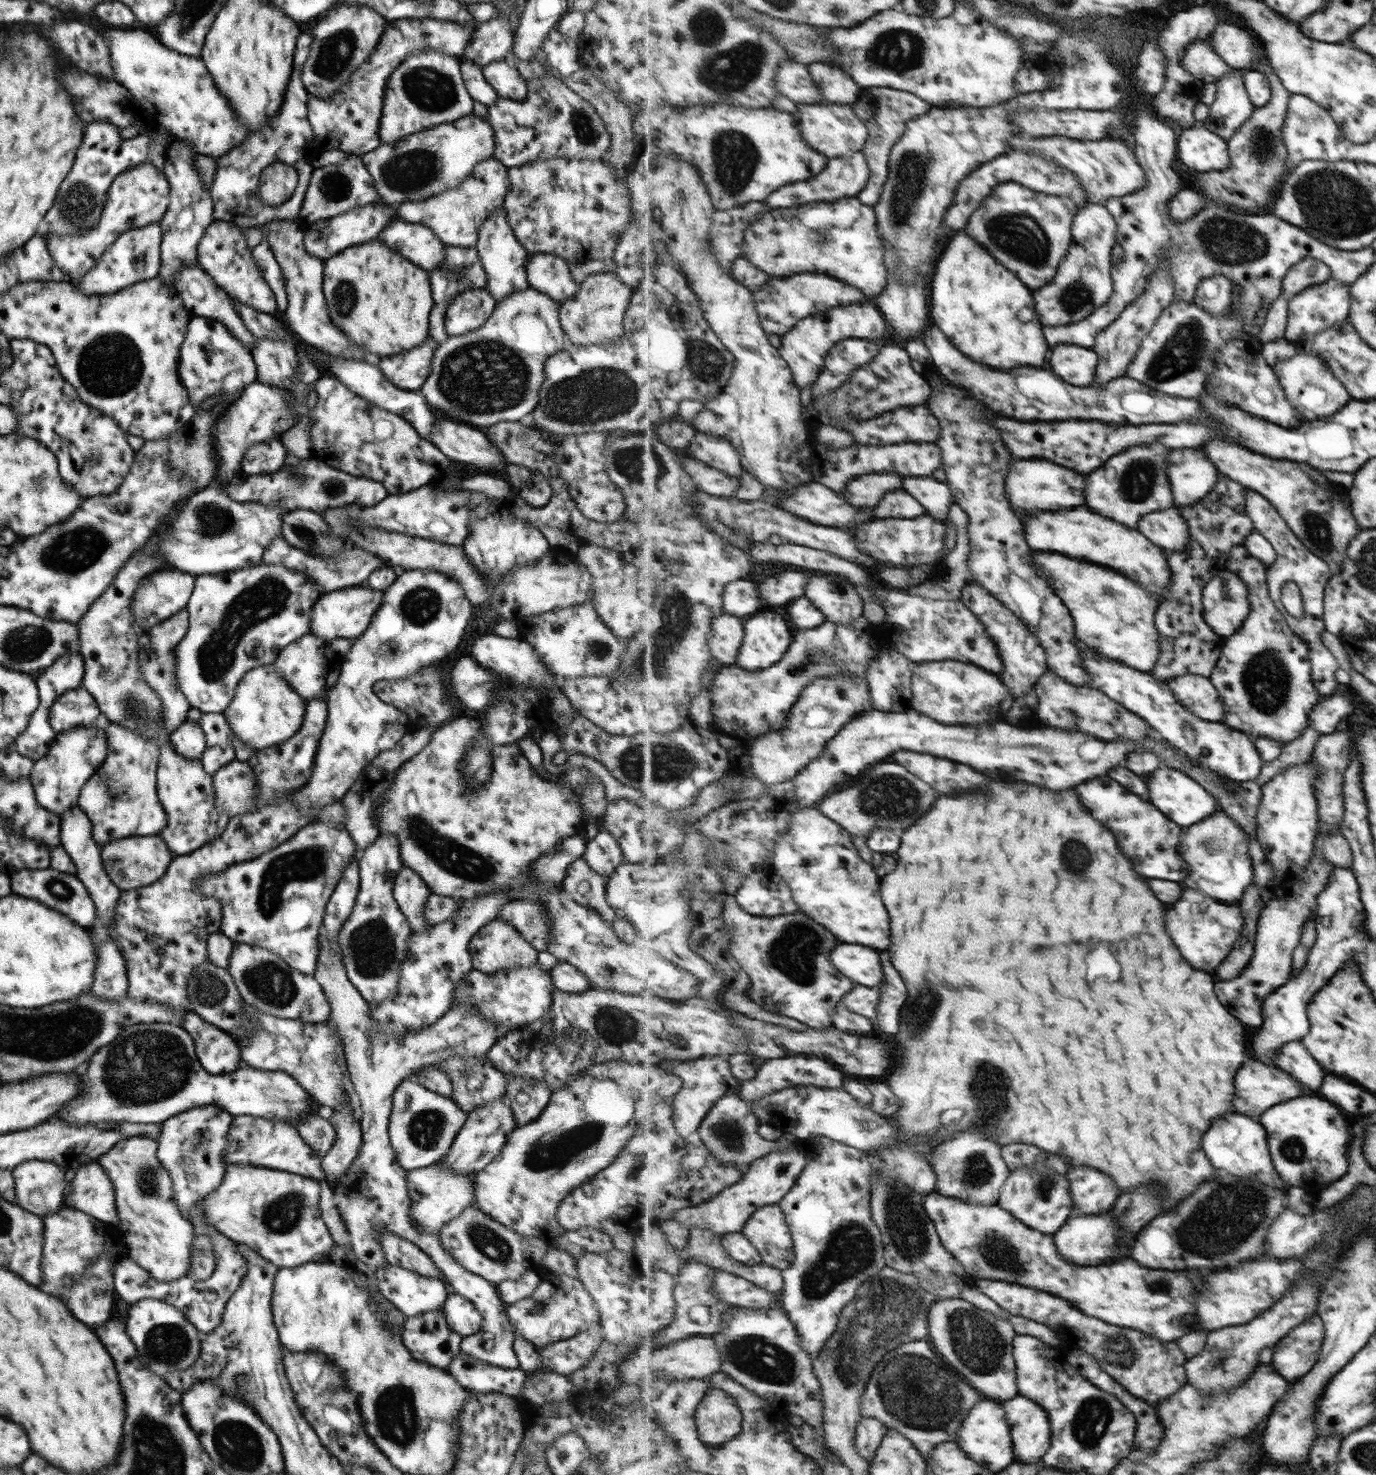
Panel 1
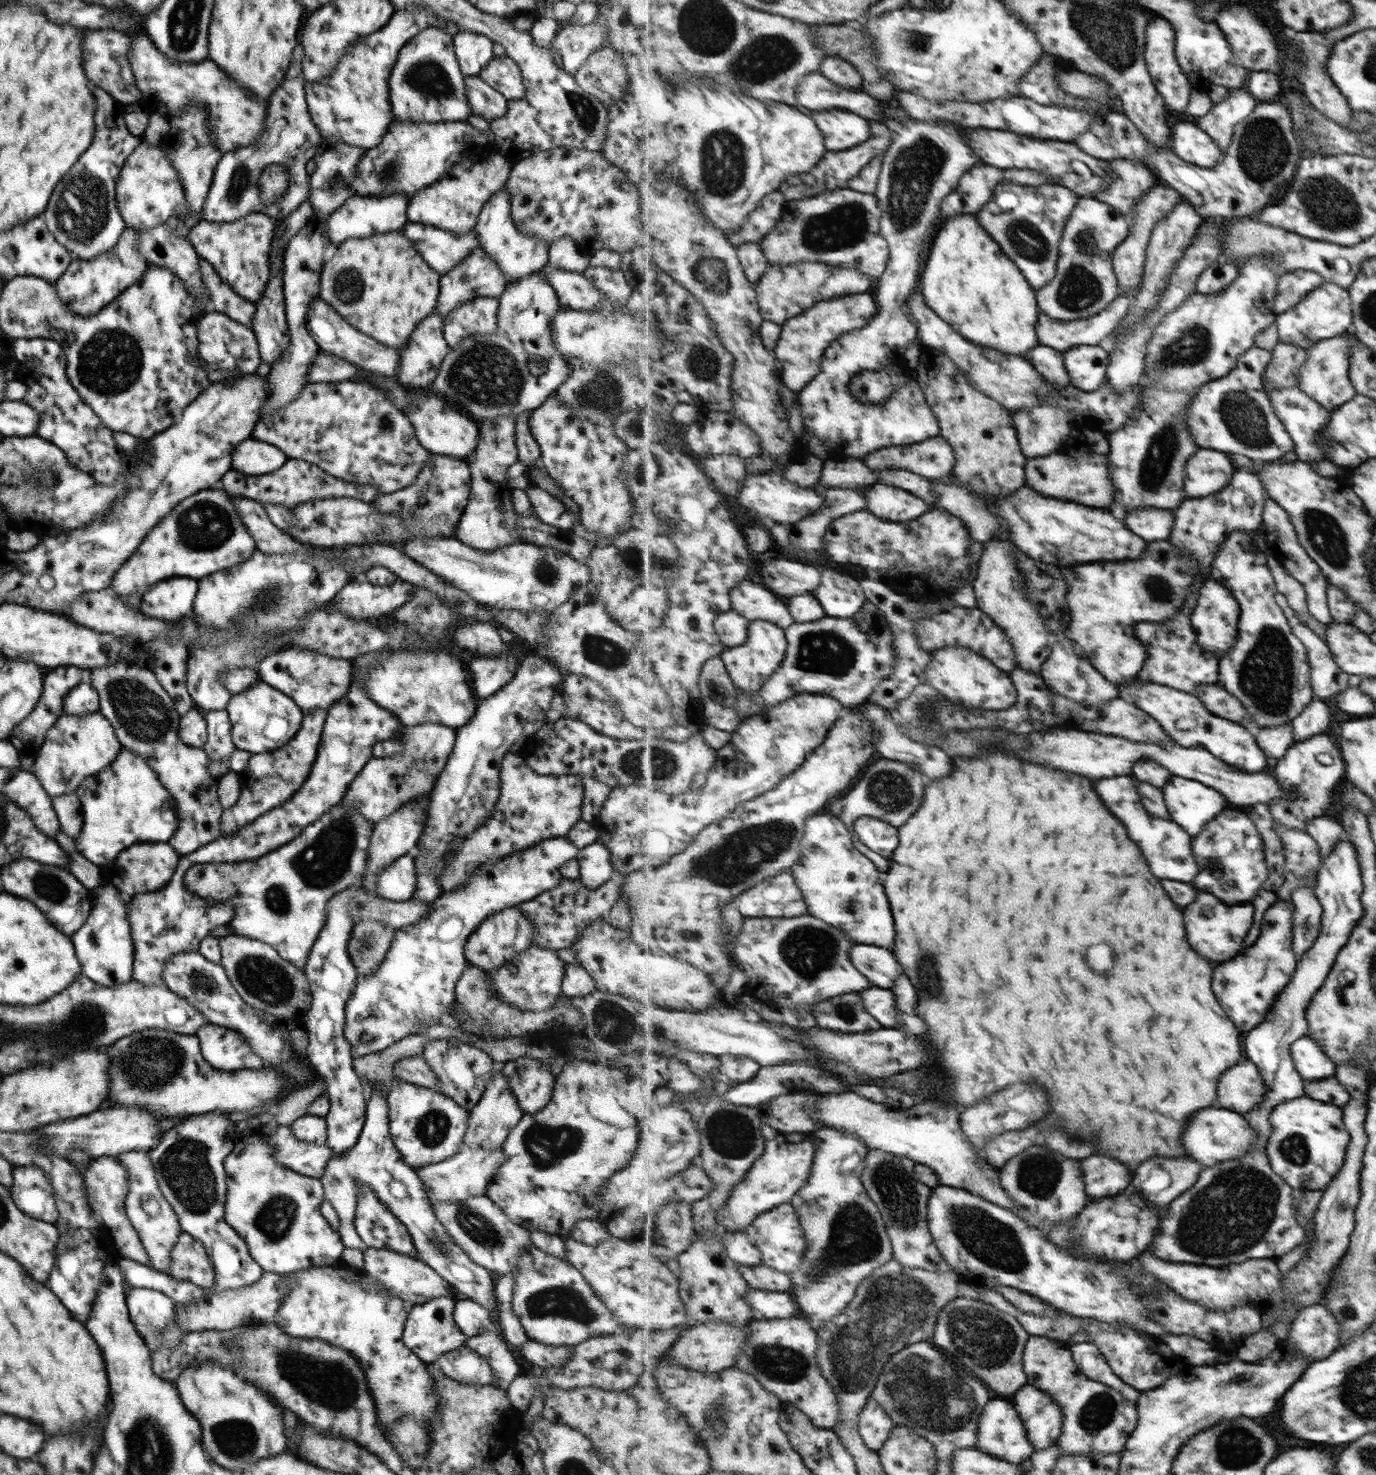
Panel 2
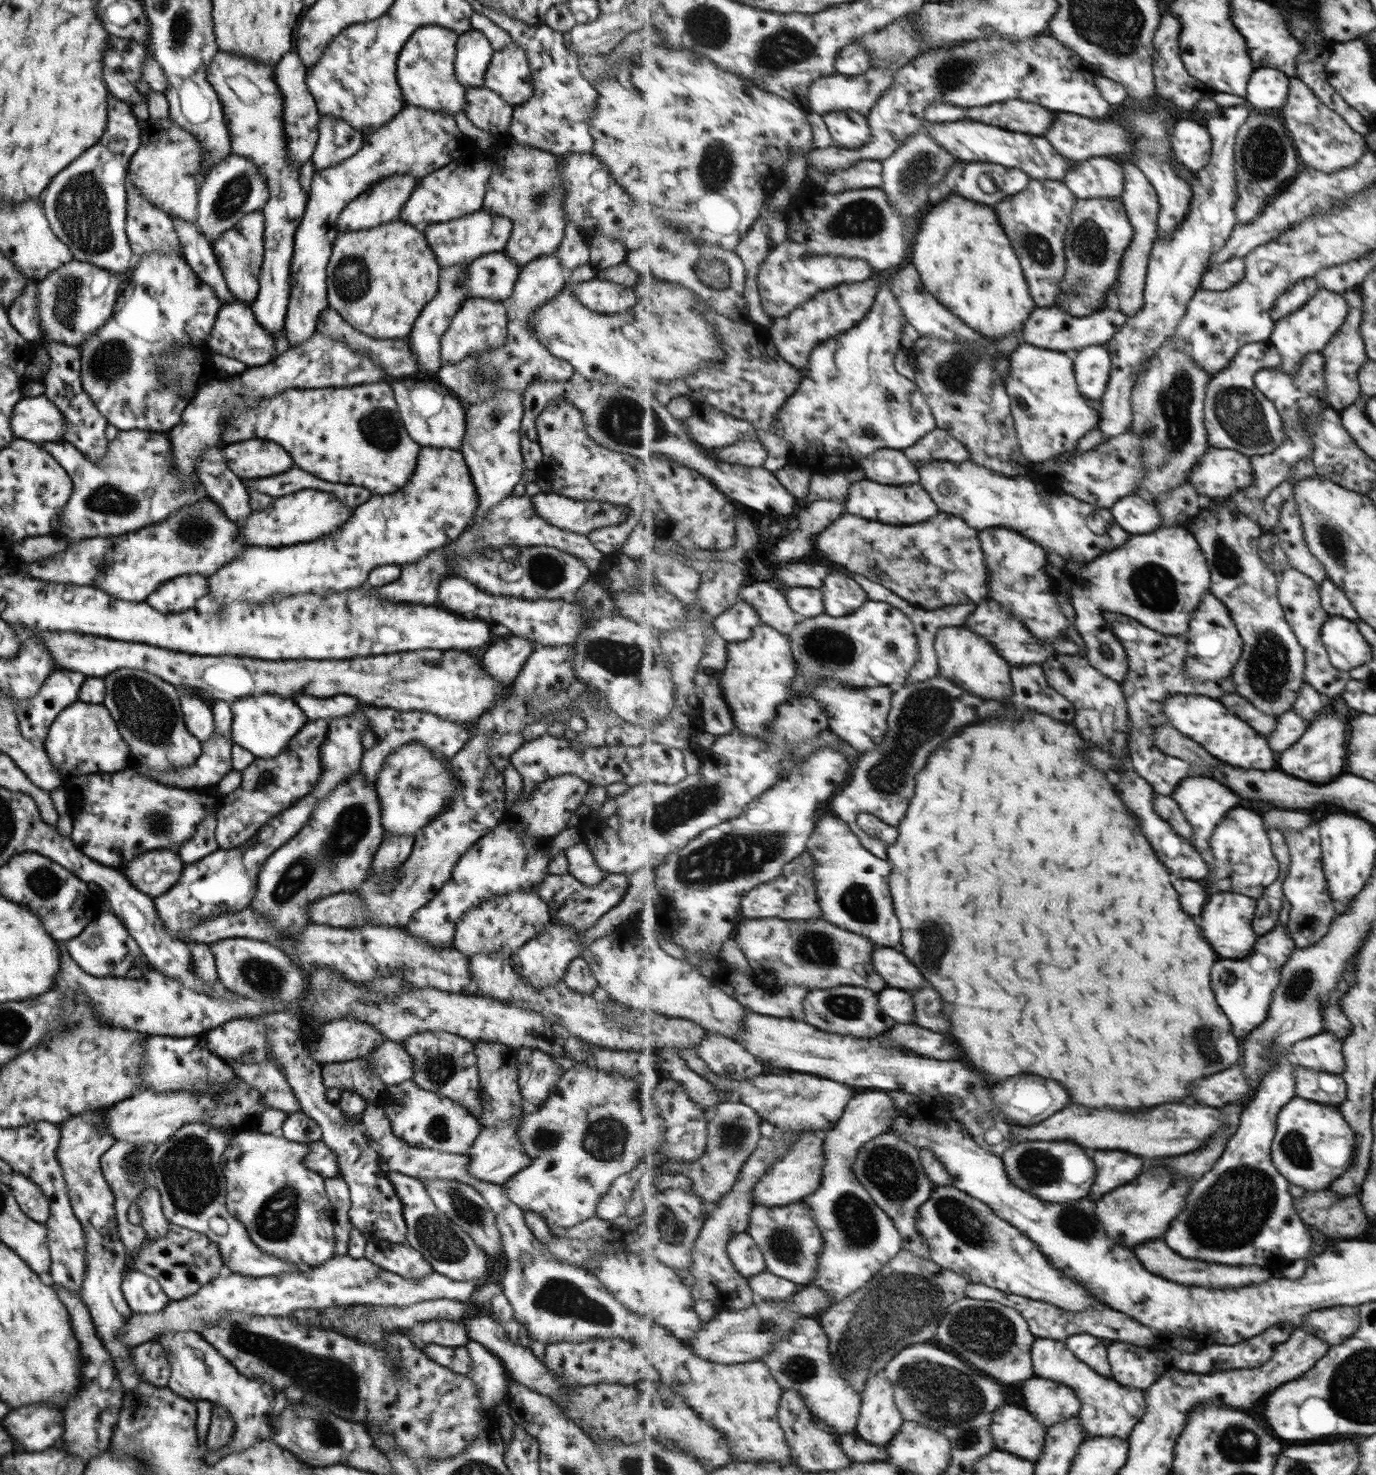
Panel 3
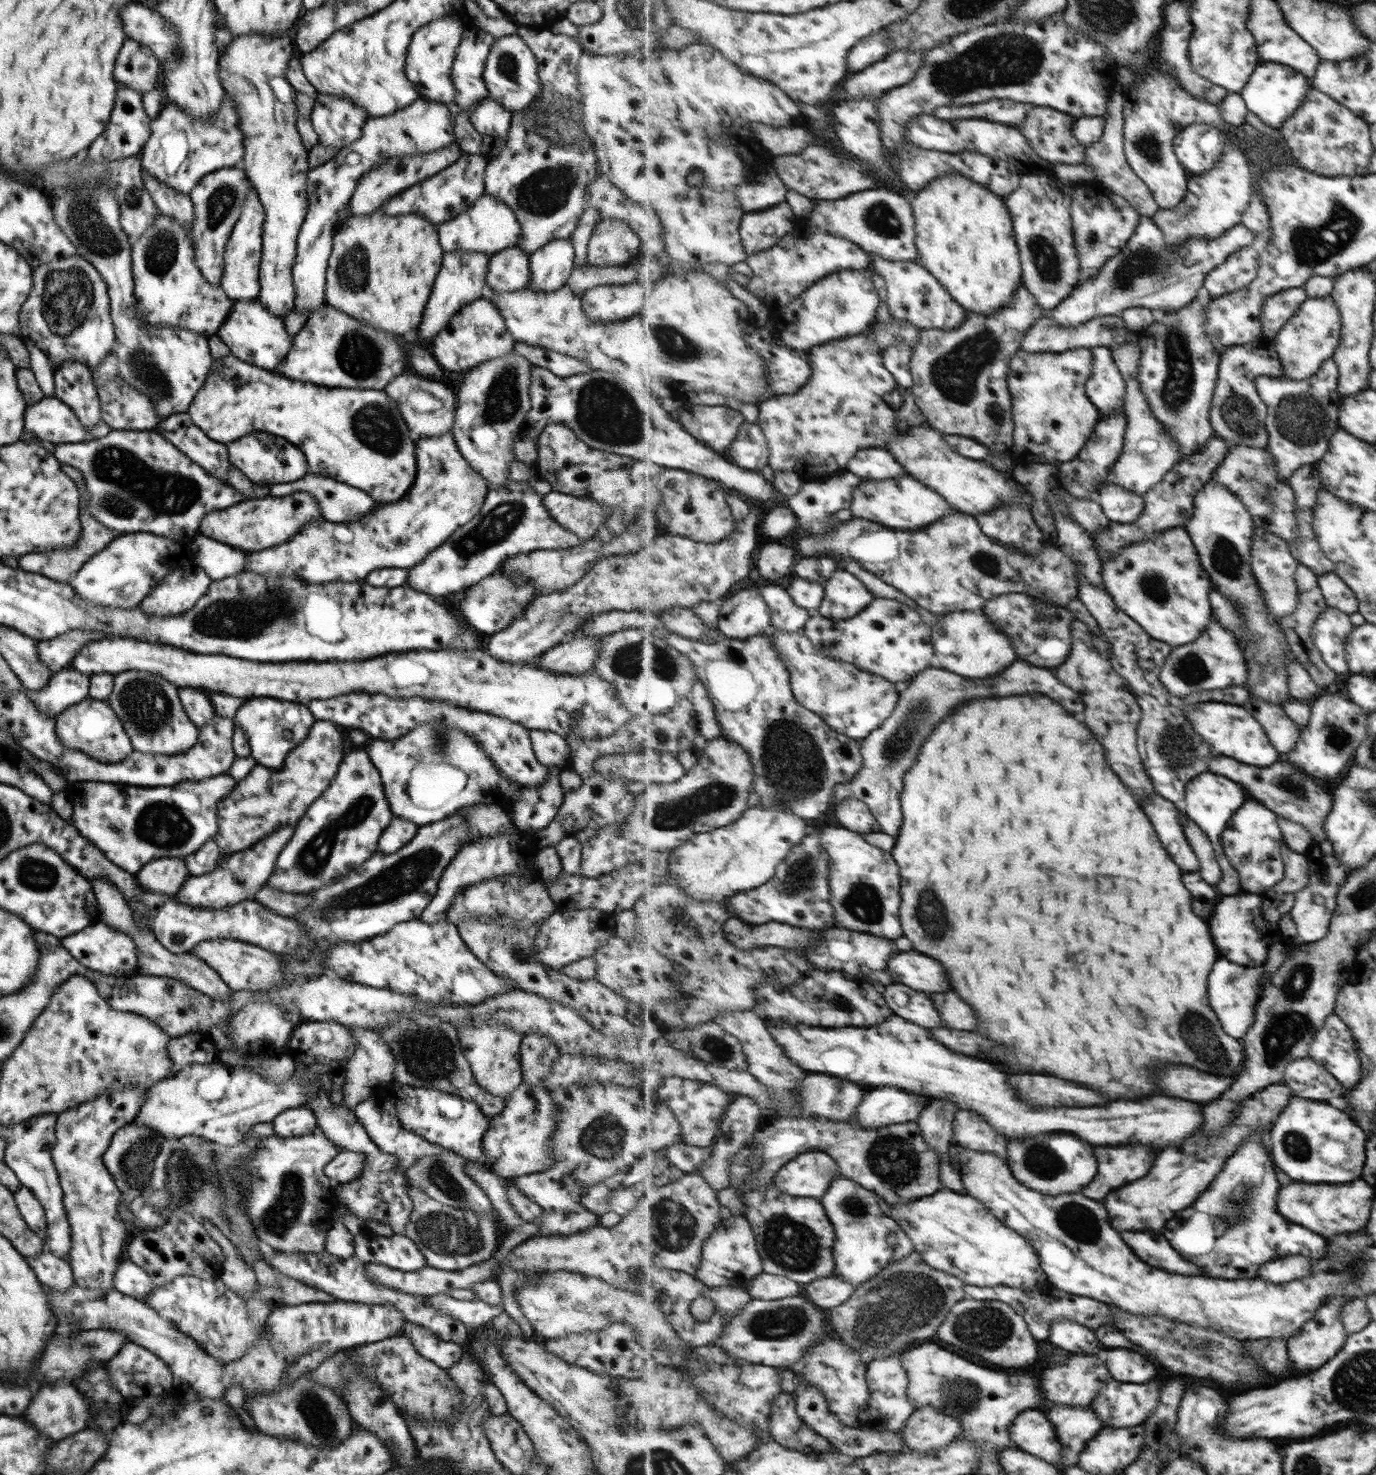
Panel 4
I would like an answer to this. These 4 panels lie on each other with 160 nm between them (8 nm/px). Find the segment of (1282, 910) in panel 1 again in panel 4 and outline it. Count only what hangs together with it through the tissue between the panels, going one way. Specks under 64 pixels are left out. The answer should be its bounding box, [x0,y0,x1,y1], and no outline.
[1211,959,1264,1039]

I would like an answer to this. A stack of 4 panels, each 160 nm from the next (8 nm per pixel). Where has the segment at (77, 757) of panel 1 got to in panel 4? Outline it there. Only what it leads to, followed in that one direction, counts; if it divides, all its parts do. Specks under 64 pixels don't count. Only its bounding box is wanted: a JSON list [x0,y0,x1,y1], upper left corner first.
[54,699,132,762]

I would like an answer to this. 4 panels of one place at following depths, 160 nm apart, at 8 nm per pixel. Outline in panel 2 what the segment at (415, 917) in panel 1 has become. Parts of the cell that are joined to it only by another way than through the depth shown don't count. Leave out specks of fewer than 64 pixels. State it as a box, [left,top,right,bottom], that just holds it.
[375,852,416,902]

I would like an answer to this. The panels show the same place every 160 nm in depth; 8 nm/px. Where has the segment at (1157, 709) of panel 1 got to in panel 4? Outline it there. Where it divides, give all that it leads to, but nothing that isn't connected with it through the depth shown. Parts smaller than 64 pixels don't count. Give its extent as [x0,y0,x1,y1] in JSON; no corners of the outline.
[1186,701,1283,768]

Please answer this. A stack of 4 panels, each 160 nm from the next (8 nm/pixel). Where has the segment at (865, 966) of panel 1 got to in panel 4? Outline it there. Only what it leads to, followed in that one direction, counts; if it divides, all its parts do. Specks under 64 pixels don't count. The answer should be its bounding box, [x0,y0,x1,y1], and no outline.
[889,950,951,992]

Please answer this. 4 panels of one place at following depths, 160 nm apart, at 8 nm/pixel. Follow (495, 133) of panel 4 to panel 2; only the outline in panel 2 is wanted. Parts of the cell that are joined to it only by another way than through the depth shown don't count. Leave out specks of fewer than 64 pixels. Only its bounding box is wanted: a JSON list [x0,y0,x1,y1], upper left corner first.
[464,75,508,122]

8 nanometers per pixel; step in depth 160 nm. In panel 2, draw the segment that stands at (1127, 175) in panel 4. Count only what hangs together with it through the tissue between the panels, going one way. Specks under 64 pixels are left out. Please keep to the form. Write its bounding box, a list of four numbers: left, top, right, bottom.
[1114,183,1183,296]

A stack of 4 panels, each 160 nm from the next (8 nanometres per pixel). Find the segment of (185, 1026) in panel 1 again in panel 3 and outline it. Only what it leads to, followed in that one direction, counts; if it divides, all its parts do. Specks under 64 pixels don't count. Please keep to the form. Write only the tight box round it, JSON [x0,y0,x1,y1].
[205,1017,269,1064]

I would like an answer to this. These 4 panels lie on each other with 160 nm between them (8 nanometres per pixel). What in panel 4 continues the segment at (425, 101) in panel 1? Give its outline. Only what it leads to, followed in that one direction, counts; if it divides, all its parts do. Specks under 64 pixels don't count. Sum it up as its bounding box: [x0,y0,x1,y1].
[404,16,465,106]

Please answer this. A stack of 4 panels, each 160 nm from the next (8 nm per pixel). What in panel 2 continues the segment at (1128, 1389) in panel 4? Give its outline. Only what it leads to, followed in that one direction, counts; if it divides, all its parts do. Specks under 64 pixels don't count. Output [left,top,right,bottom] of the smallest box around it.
[1023,1335,1138,1456]

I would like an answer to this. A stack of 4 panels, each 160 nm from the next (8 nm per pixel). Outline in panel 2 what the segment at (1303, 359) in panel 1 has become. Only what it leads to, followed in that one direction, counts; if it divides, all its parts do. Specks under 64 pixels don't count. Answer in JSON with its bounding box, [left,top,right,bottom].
[1298,332,1356,410]

